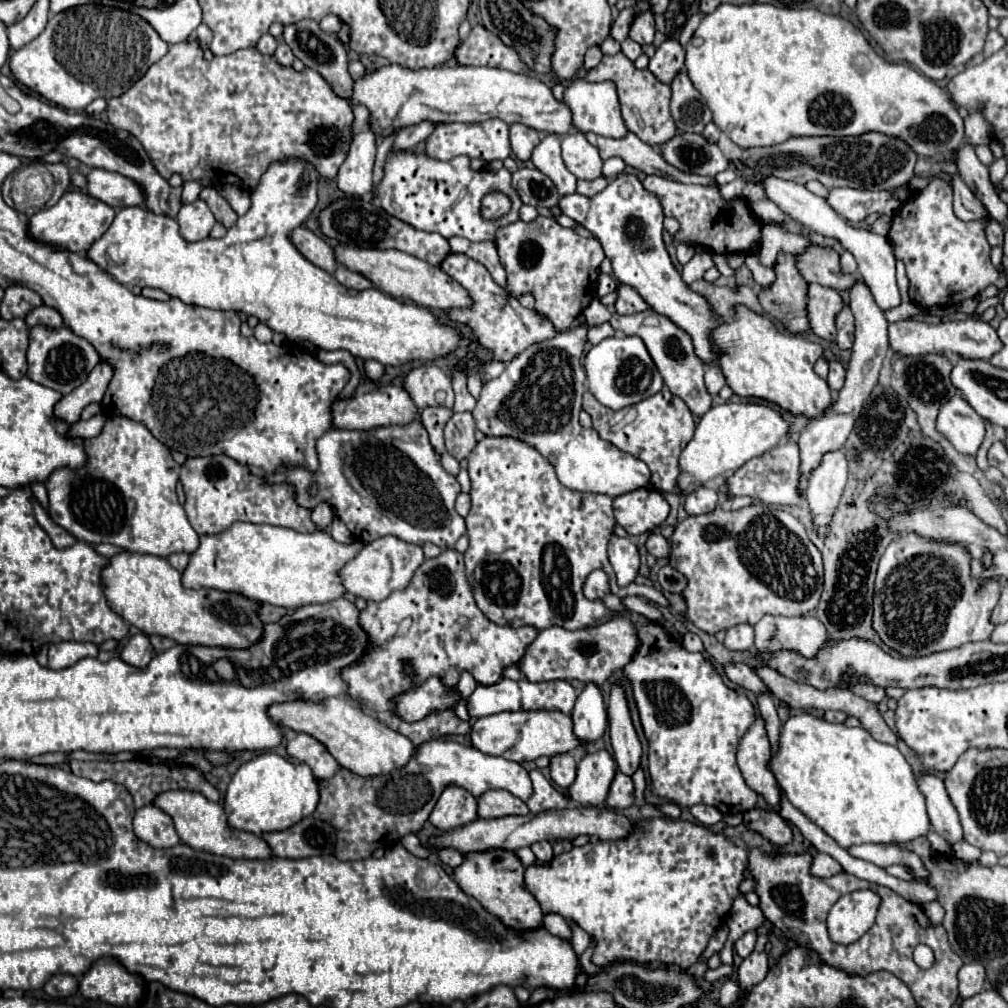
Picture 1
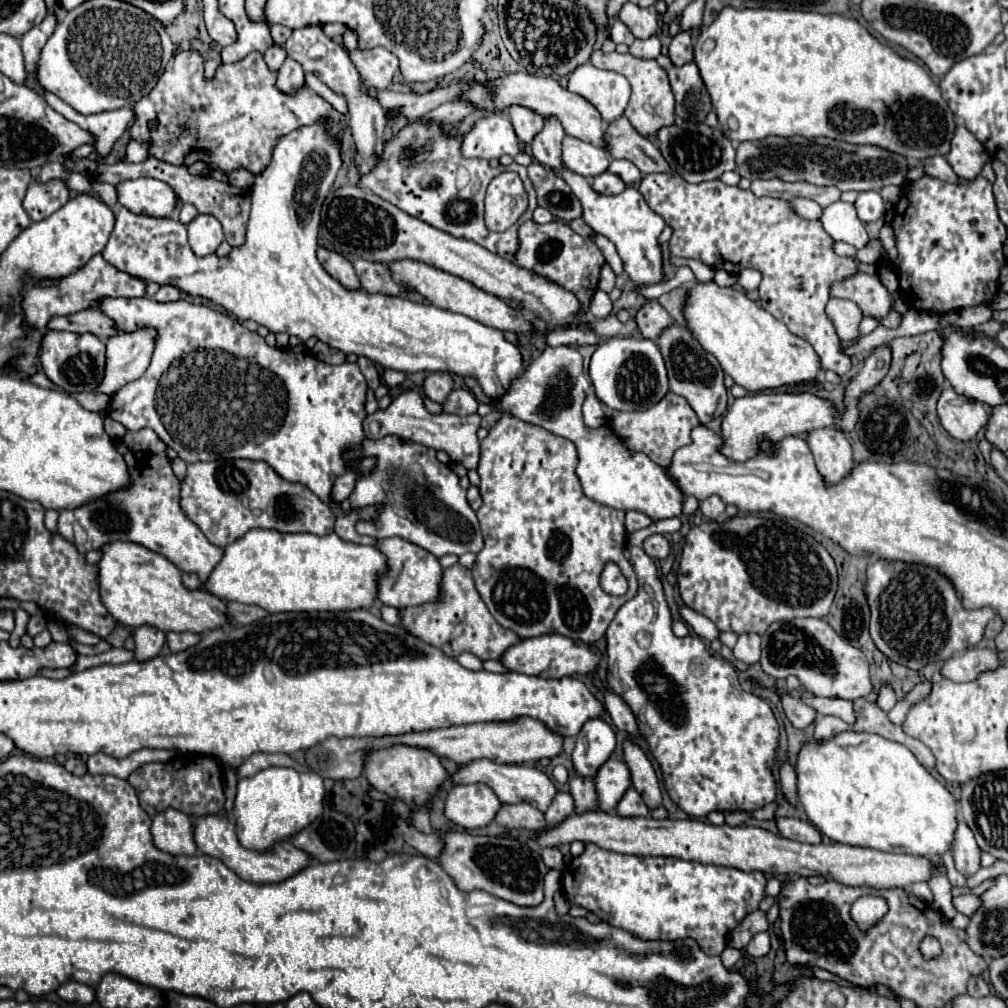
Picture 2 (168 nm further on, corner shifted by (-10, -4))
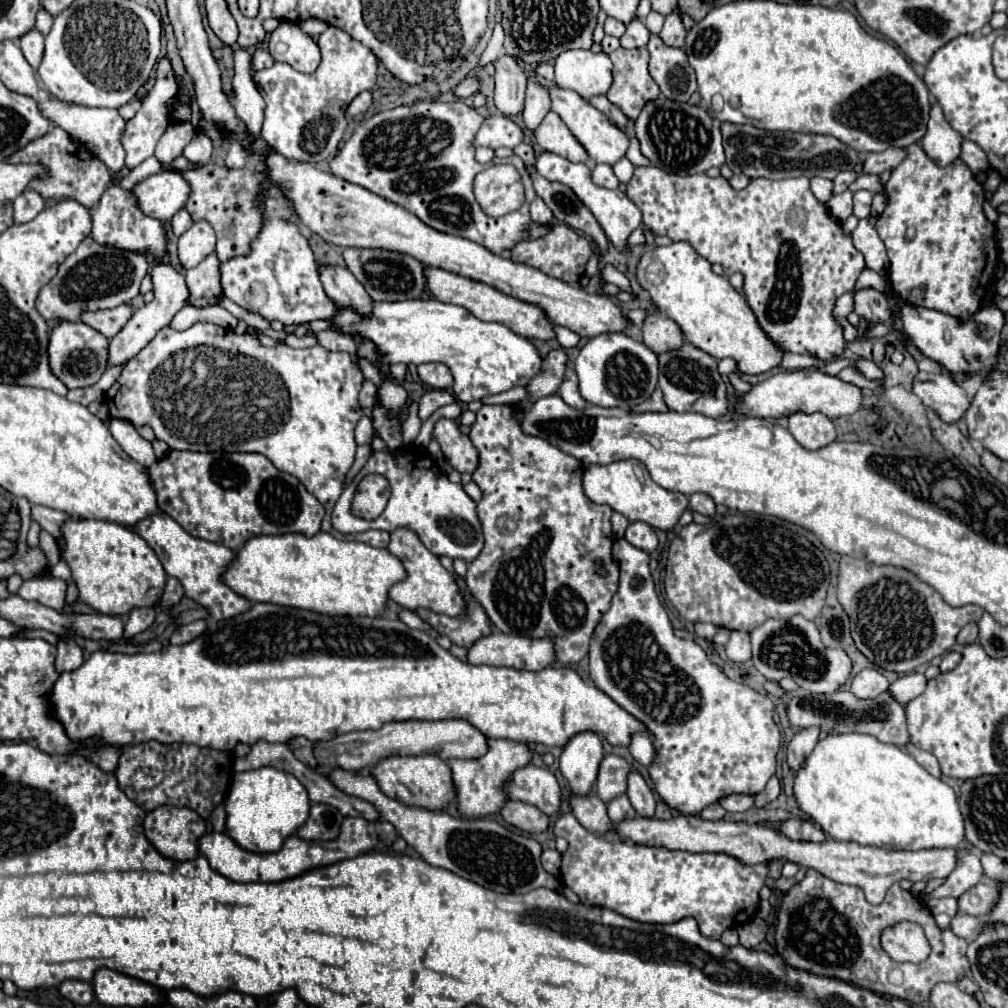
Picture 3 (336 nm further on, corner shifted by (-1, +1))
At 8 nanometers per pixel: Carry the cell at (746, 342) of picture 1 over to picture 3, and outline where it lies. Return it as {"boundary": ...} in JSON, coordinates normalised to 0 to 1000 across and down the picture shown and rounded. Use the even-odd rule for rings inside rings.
{"boundary":[[[684,240],[642,248],[632,264],[632,280],[646,292],[652,306],[674,321],[682,339],[707,355],[729,355],[735,371],[755,371],[773,363],[777,349],[755,327],[741,298],[719,274],[705,270],[705,260],[693,254]]]}

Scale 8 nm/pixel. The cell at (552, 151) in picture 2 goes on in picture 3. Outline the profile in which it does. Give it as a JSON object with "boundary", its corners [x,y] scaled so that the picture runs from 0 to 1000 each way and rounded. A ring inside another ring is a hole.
{"boundary":[[[525,75],[521,89],[521,109],[519,109],[521,127],[531,129],[545,111],[545,107],[547,107],[547,97],[543,93],[543,87],[535,83],[531,75]]]}

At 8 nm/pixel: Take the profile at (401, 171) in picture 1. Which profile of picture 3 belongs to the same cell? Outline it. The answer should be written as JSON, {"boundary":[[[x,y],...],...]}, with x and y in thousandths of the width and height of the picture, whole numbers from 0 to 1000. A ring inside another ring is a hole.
{"boundary":[[[457,99],[392,105],[360,119],[340,143],[336,153],[328,157],[326,171],[400,204],[436,230],[463,236],[489,252],[497,252],[517,238],[537,236],[547,226],[525,216],[525,202],[533,196],[533,192],[515,155],[511,155],[511,167],[521,183],[521,202],[513,210],[501,212],[495,218],[479,212],[469,194],[469,179],[481,165],[471,159],[471,145],[467,145],[469,135],[479,121],[481,115]]]}

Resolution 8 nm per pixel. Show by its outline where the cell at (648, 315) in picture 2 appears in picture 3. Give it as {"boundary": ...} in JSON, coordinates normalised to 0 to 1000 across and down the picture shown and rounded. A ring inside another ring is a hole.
{"boundary":[[[644,312],[638,321],[638,339],[650,347],[650,351],[658,351],[662,347],[672,347],[678,341],[676,325],[658,312]]]}

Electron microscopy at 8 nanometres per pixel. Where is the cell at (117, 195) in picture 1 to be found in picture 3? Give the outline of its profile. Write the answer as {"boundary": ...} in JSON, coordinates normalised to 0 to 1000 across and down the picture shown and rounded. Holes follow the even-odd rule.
{"boundary":[[[164,169],[144,177],[132,187],[132,192],[146,214],[158,220],[168,220],[180,206],[184,206],[189,185],[186,185],[186,179],[176,169]]]}

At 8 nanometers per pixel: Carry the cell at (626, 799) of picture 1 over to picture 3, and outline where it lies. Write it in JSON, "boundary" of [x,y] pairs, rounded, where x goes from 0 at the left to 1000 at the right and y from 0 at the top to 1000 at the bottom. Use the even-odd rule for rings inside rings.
{"boundary":[[[620,788],[608,792],[606,796],[602,796],[602,806],[604,806],[604,812],[612,817],[612,815],[618,815],[622,812],[630,812],[632,806],[628,804],[624,792]]]}

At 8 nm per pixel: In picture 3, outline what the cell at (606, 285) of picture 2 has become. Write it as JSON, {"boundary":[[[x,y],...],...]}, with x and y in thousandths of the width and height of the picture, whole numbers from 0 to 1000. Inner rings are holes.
{"boundary":[[[525,167],[525,173],[529,177],[533,194],[539,196],[539,200],[547,206],[551,218],[559,220],[570,228],[576,228],[580,232],[586,232],[590,236],[590,240],[596,244],[596,252],[600,252],[602,242],[604,242],[602,234],[598,232],[598,228],[592,222],[586,208],[582,208],[582,204],[578,204],[578,200],[574,200],[570,190],[557,181],[541,179],[539,175],[533,173],[531,167]]]}

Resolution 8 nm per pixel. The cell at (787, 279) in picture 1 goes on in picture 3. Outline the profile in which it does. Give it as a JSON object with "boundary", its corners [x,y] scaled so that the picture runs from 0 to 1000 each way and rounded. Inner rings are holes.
{"boundary":[[[640,165],[630,167],[630,173],[622,183],[622,194],[636,208],[638,222],[650,234],[664,234],[668,240],[682,238],[705,262],[715,262],[719,272],[737,272],[741,302],[755,327],[769,343],[781,349],[801,351],[816,359],[830,357],[836,351],[836,325],[828,317],[826,306],[834,292],[846,288],[854,268],[858,266],[858,258],[856,252],[848,248],[844,234],[834,228],[834,220],[820,216],[820,206],[805,192],[801,177],[747,177],[741,187],[727,188],[715,175],[674,175],[662,173],[652,165]]]}

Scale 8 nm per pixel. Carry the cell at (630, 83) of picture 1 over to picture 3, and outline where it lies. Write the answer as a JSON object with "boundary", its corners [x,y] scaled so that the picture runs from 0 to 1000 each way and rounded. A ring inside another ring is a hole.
{"boundary":[[[614,48],[606,52],[604,58],[608,60],[608,83],[600,95],[614,105],[622,117],[630,119],[640,101],[654,95],[654,85],[642,69],[644,52],[642,48]]]}

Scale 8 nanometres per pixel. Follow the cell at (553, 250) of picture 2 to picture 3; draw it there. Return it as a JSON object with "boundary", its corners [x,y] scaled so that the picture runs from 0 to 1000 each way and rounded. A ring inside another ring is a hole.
{"boundary":[[[553,222],[553,224],[547,224],[547,230],[543,234],[539,234],[539,236],[535,236],[535,238],[515,240],[507,248],[507,252],[509,252],[507,254],[509,260],[529,264],[529,266],[537,268],[539,272],[555,276],[555,278],[559,278],[563,282],[574,282],[576,274],[580,272],[582,258],[586,254],[586,242],[574,230],[570,230],[568,226],[564,226],[561,222]]]}

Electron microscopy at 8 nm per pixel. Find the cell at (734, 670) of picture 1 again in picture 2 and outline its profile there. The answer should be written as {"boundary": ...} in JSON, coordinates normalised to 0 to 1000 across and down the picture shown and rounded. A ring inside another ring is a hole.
{"boundary":[[[768,682],[768,688],[774,691],[776,701],[778,701],[778,707],[780,707],[780,711],[786,715],[788,721],[800,723],[800,721],[810,713],[810,705],[808,705],[804,699],[800,699],[798,695],[788,693],[780,684]]]}

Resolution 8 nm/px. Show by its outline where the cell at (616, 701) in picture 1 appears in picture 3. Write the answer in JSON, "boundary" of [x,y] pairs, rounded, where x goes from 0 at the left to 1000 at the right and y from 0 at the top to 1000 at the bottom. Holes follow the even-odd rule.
{"boundary":[[[632,766],[624,768],[622,790],[634,810],[638,810],[638,812],[650,810],[650,792],[648,792],[648,786],[644,784],[644,780],[640,778],[640,774],[636,772],[636,768],[632,768]]]}

